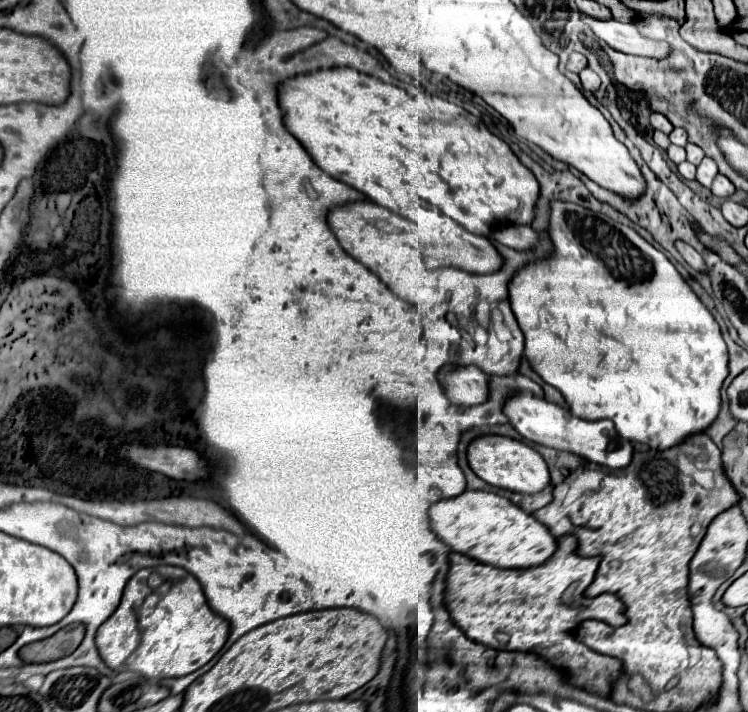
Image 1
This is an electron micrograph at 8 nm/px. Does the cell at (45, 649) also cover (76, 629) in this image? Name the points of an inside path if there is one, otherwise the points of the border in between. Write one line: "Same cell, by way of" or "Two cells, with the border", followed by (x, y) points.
Same cell, by way of (62, 638)

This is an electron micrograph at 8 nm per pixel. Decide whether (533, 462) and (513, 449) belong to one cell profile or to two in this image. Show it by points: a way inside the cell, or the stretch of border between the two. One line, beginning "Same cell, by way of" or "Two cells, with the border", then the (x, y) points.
Same cell, by way of (526, 451)

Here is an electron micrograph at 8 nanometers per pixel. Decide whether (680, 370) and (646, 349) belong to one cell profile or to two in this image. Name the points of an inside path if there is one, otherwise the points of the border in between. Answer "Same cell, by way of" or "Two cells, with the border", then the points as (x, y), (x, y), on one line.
Same cell, by way of (684, 355)

